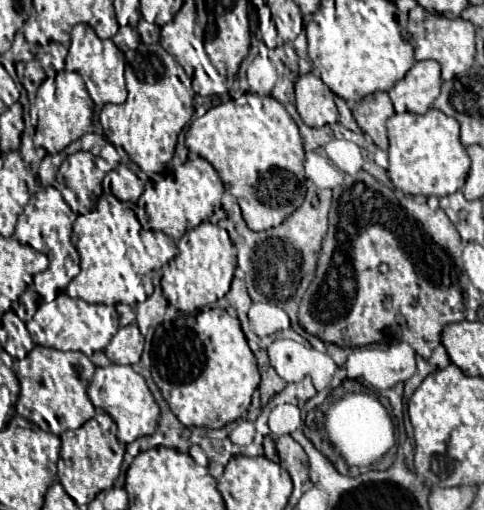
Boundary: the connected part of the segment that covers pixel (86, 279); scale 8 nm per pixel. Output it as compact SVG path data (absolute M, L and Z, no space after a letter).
M102 195L94 211L80 215L74 221L74 235L82 271L70 281L66 293L86 303L104 303L115 305L115 308L120 303L126 304L132 308L135 315L136 305L144 302L154 291L150 280L154 277L152 273L161 271L178 253L176 243L166 235L142 230L134 211L114 195Z

